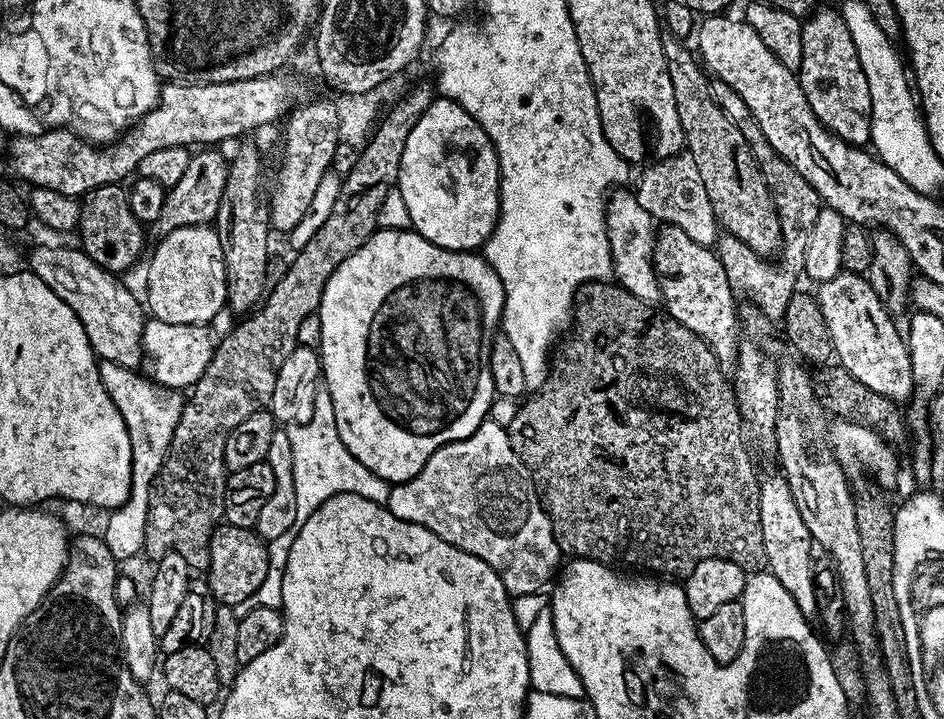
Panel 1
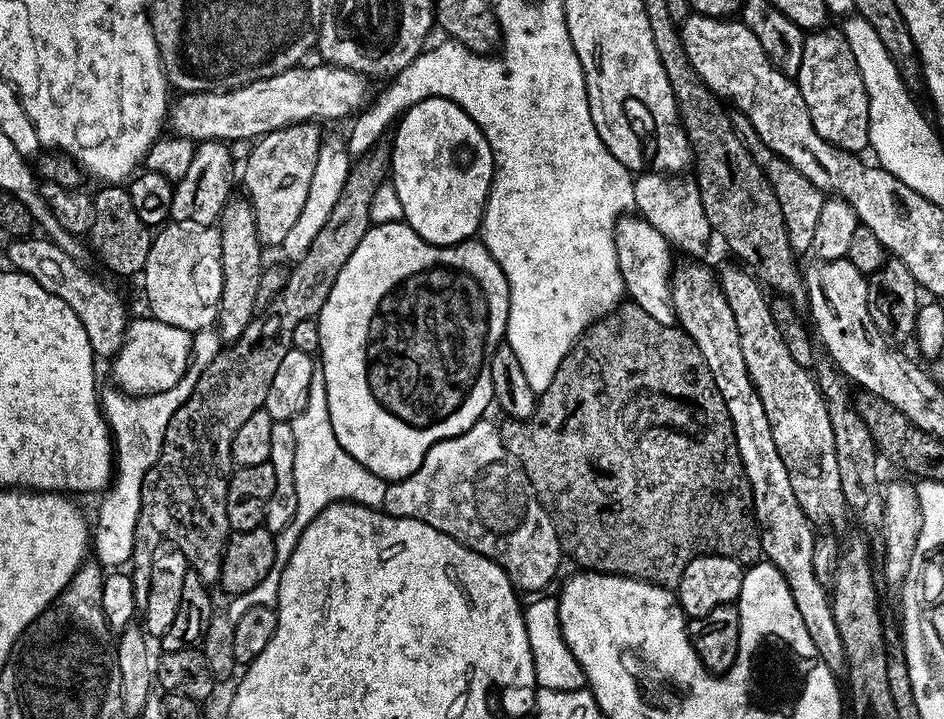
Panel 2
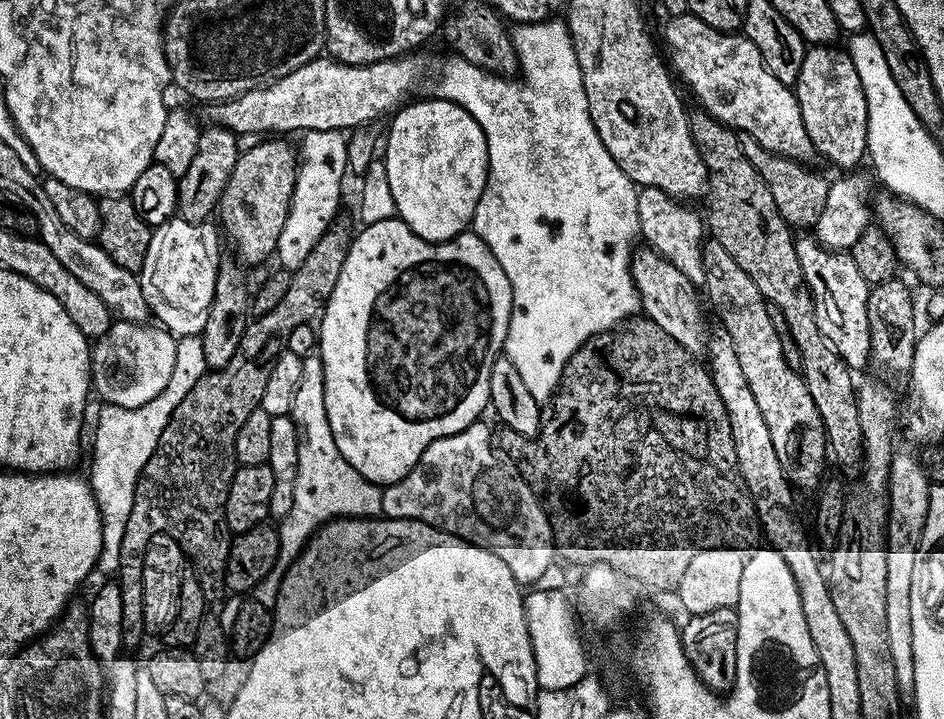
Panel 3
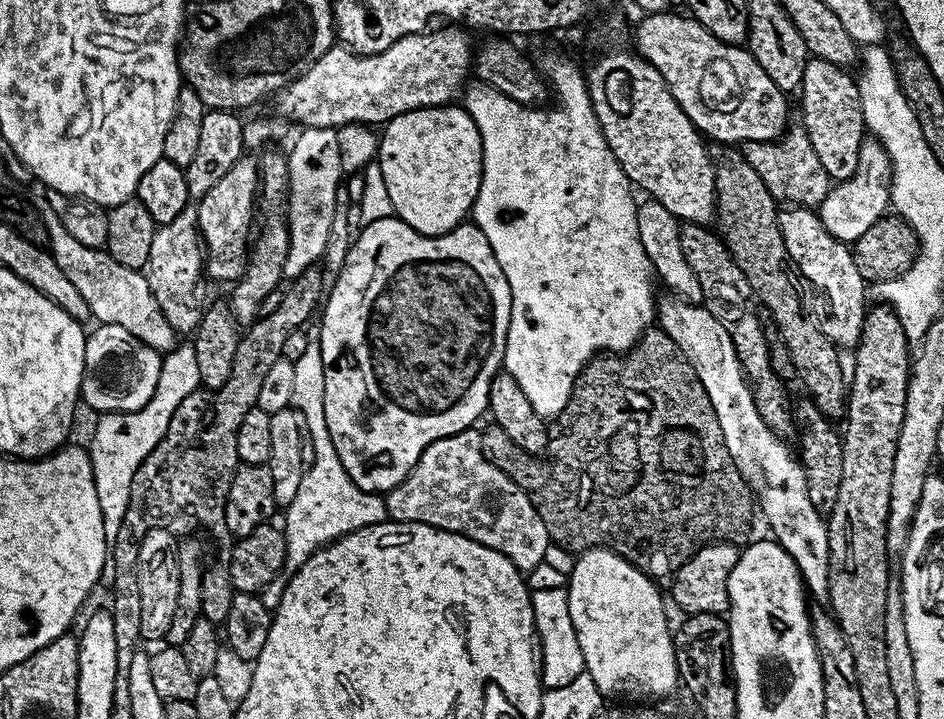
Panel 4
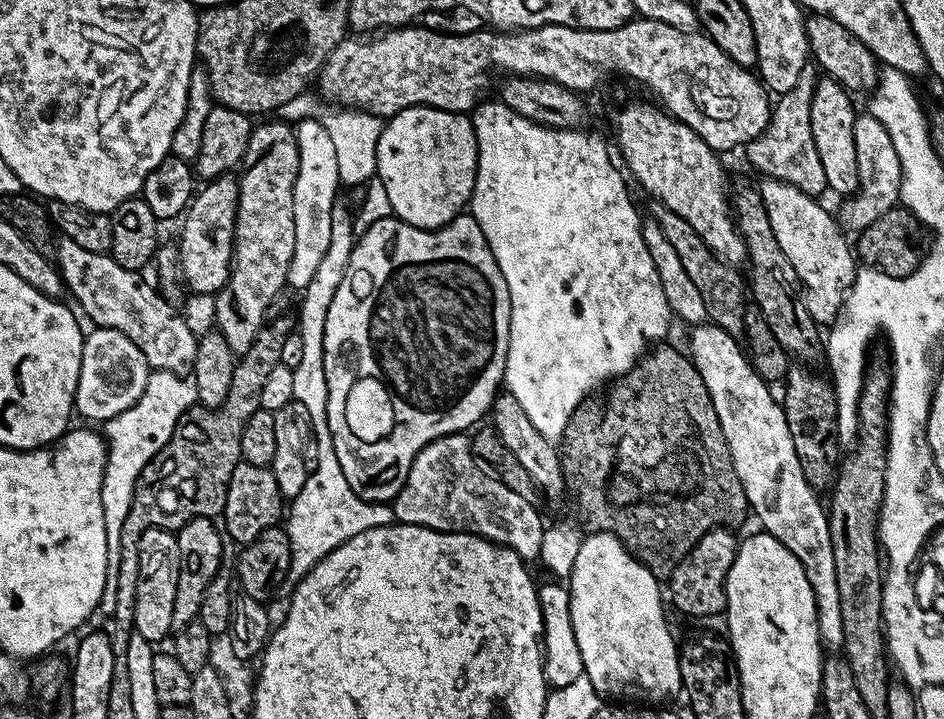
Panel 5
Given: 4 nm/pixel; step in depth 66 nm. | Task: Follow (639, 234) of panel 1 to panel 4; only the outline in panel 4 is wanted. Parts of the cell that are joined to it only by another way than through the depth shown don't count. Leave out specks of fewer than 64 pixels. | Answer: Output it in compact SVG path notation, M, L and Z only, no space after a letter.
M661 295L656 302L658 326L676 343L678 350L686 354L686 362L694 366L694 374L698 382L702 382L710 398L710 406L714 406L714 414L718 414L718 426L722 426L730 458L738 466L742 478L748 481L759 515L760 512L764 515L769 530L773 532L769 533L776 543L783 546L786 554L794 558L805 589L811 595L813 592L820 602L827 601L828 526L825 517L814 510L810 502L804 467L793 453L792 456L788 453L787 446L780 441L783 439L773 432L756 408L752 386L744 375L744 368L734 350L734 342L730 342L730 334L726 334L722 322L718 322L718 318L714 318L714 314L710 314L703 303L691 304L681 296L667 295Z

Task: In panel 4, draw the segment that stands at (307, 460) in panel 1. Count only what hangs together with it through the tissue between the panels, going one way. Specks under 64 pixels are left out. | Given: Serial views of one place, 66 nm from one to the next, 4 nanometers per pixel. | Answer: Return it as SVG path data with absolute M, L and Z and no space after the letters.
M310 338L306 342L302 358L294 362L294 394L291 407L298 409L304 416L306 436L310 441L311 460L304 469L304 477L298 486L294 502L290 502L290 506L283 513L282 531L286 542L284 565L274 578L274 582L267 584L258 594L260 601L269 610L275 610L278 606L288 585L288 577L299 570L302 562L306 562L306 558L310 558L318 549L325 544L331 544L340 536L366 526L383 524L389 519L387 499L379 492L362 490L352 481L350 474L346 474L346 466L342 466L342 458L338 458L338 450L334 450L330 430L326 430L324 371L319 339Z

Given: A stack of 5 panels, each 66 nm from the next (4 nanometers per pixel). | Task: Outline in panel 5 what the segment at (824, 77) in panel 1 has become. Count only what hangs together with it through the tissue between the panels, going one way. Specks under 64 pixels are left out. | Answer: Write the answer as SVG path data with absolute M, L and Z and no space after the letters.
M817 79L814 98L810 102L810 130L814 130L814 146L818 146L818 159L826 174L827 191L847 198L858 190L858 153L854 151L854 122L858 109L852 105L853 97L837 80Z

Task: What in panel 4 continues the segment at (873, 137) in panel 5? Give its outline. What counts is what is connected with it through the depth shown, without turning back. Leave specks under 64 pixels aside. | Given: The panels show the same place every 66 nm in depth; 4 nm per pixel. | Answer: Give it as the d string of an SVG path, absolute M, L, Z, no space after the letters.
M865 138L858 150L858 167L848 180L833 183L826 198L820 203L818 215L822 226L830 230L834 238L851 246L876 220L883 218L889 211L888 192L892 183L892 163L884 145L875 138Z

